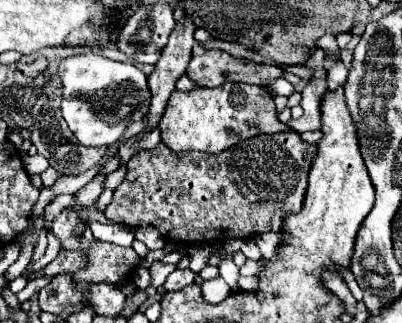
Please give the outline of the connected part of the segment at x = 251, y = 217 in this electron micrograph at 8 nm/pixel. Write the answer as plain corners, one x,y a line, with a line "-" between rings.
297,132
259,134
243,140
227,152
171,152
163,142
153,150
141,150
129,160
127,176
113,192
113,202
105,210
107,220
129,228
153,226
165,240
175,244
215,244
223,240
247,240
263,232
281,232
283,218
299,212
307,188
307,176
315,158
315,146
301,140

